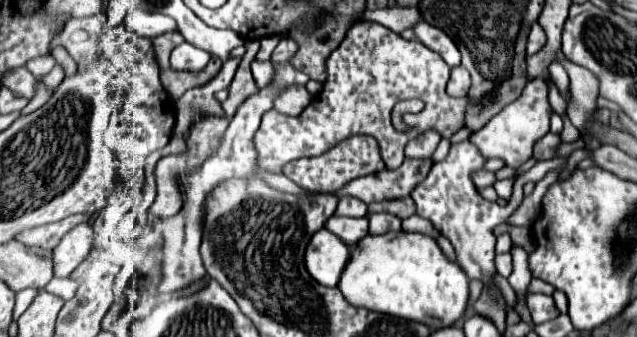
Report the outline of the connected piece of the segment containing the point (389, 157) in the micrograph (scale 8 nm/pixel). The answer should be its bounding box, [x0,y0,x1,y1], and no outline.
[254,22,466,174]

